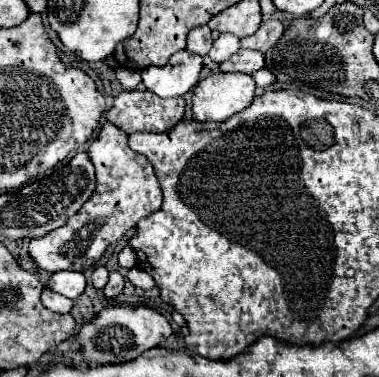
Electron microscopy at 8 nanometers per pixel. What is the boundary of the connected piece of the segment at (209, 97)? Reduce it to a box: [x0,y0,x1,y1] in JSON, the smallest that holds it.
[192,73,256,121]

